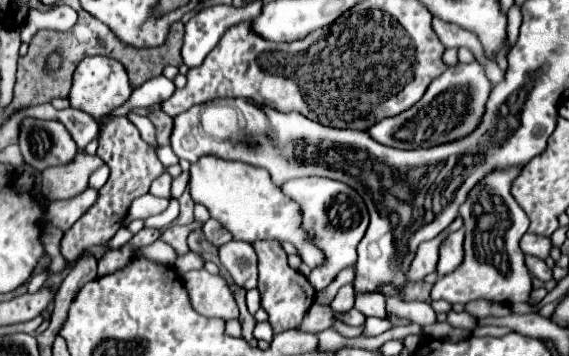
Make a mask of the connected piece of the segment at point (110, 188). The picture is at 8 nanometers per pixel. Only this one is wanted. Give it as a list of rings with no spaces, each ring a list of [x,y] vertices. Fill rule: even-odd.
[[[128,118],[106,120],[102,134],[100,134],[98,156],[110,166],[110,178],[100,188],[98,202],[74,224],[72,230],[68,230],[64,234],[64,238],[60,242],[60,252],[68,262],[74,262],[82,250],[108,242],[122,228],[122,222],[128,216],[128,208],[130,208],[132,200],[146,194],[152,180],[156,180],[160,174],[166,172],[162,162],[158,162],[158,158],[156,158],[154,146],[146,144],[140,138],[138,128]]]

